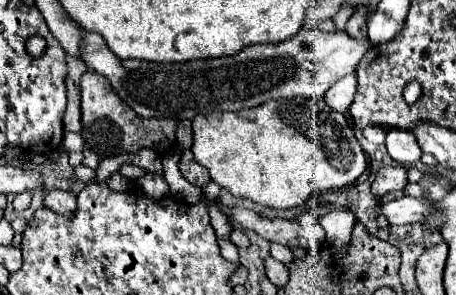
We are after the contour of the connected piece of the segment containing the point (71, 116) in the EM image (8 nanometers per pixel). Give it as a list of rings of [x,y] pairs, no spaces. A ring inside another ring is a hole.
[[[66,78],[66,90],[68,90],[68,108],[64,114],[64,130],[66,132],[80,132],[80,92],[74,86],[72,78]]]

